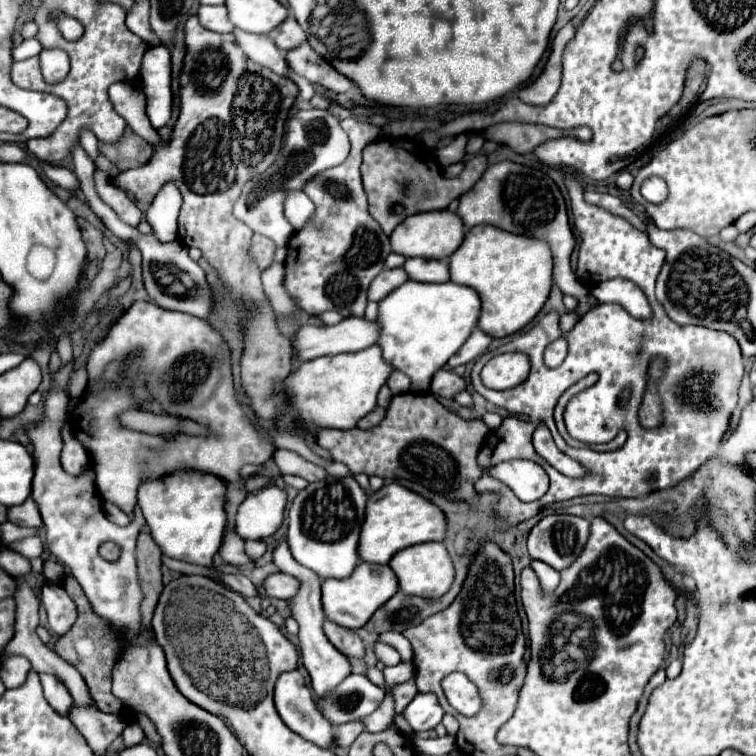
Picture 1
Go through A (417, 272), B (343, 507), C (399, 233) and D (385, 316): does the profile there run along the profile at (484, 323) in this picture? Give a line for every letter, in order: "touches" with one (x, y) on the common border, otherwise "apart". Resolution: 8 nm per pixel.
A: touches (448, 269)
B: apart
C: touches (459, 246)
D: touches (477, 295)

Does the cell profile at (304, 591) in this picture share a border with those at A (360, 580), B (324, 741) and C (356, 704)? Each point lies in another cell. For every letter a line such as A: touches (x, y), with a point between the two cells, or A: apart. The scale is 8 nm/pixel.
A: touches (321, 601)
B: touches (313, 695)
C: touches (335, 688)

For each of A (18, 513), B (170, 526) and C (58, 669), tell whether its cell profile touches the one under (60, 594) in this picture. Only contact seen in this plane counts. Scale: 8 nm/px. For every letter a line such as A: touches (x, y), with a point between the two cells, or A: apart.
A: apart
B: apart
C: touches (40, 600)

